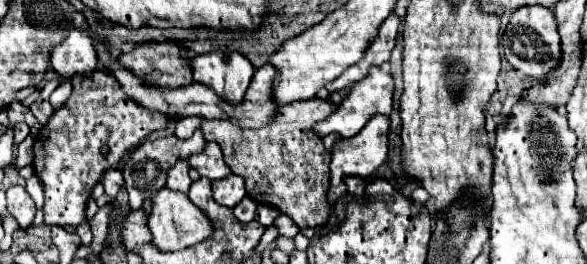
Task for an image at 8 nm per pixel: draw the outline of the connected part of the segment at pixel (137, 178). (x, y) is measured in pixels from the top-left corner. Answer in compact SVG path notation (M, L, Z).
M196 131L190 139L176 139L176 137L166 137L166 139L154 139L154 141L144 141L140 143L132 153L130 159L124 163L122 175L124 175L124 185L130 195L130 207L140 209L144 199L152 197L156 189L162 189L166 185L166 171L176 163L176 159L188 159L192 153L200 153L204 147L204 137L200 131Z

